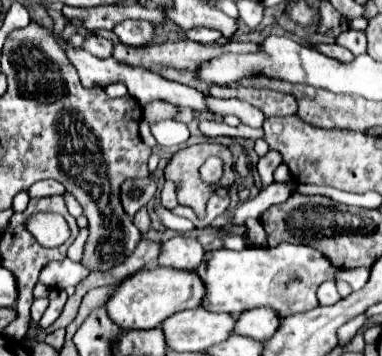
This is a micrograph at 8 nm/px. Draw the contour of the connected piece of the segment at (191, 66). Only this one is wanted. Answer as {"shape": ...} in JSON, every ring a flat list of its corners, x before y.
{"shape":[[235,39,226,42,219,46,205,46,199,42,191,42,191,40,181,40,181,42,163,42,163,44,155,44,155,46,149,46,149,48,139,48,139,50,133,50,129,46,121,46,121,44,115,44,115,50,113,50,113,58,121,64,127,64,127,66,137,66,137,68,145,68,145,70,151,70,151,72,159,72,161,76,169,78,169,80,175,80,175,82,181,82,181,84,187,84,187,86,193,86,201,92,205,92,211,84,203,84,195,78,195,68,203,62,203,60,209,60,209,58,215,58,223,53,233,51,235,53,248,53,256,52,258,44,252,42,239,42]]}

